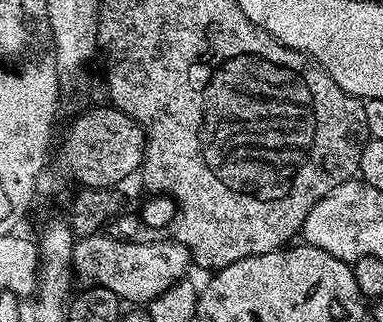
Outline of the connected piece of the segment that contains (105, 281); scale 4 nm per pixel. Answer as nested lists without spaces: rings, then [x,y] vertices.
[[[96,235],[92,237],[80,237],[74,242],[71,250],[71,265],[73,273],[81,280],[87,281],[88,286],[108,289],[117,295],[120,302],[143,301],[150,303],[155,297],[160,296],[171,285],[177,284],[183,278],[188,276],[187,265],[192,264],[191,254],[187,252],[185,246],[179,244],[174,239],[168,239],[159,243],[129,243],[121,239],[111,238],[108,235]]]

